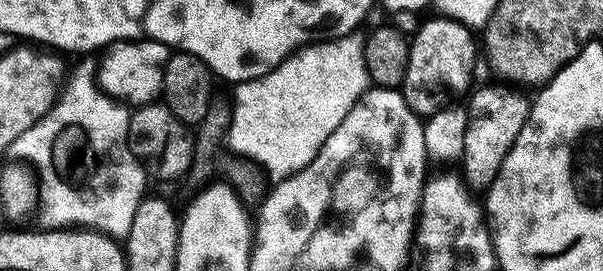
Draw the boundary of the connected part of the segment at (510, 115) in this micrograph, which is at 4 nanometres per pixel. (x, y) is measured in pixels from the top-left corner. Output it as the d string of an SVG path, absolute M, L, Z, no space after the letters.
M504 82L496 83L498 84L488 84L485 88L477 87L466 100L468 121L466 122L466 146L462 157L462 165L464 164L462 175L464 183L473 190L479 188L486 190L491 186L506 154L510 154L510 146L514 146L514 138L522 134L522 126L526 126L528 117L529 97L524 97L519 92L521 91L519 87L509 86Z

